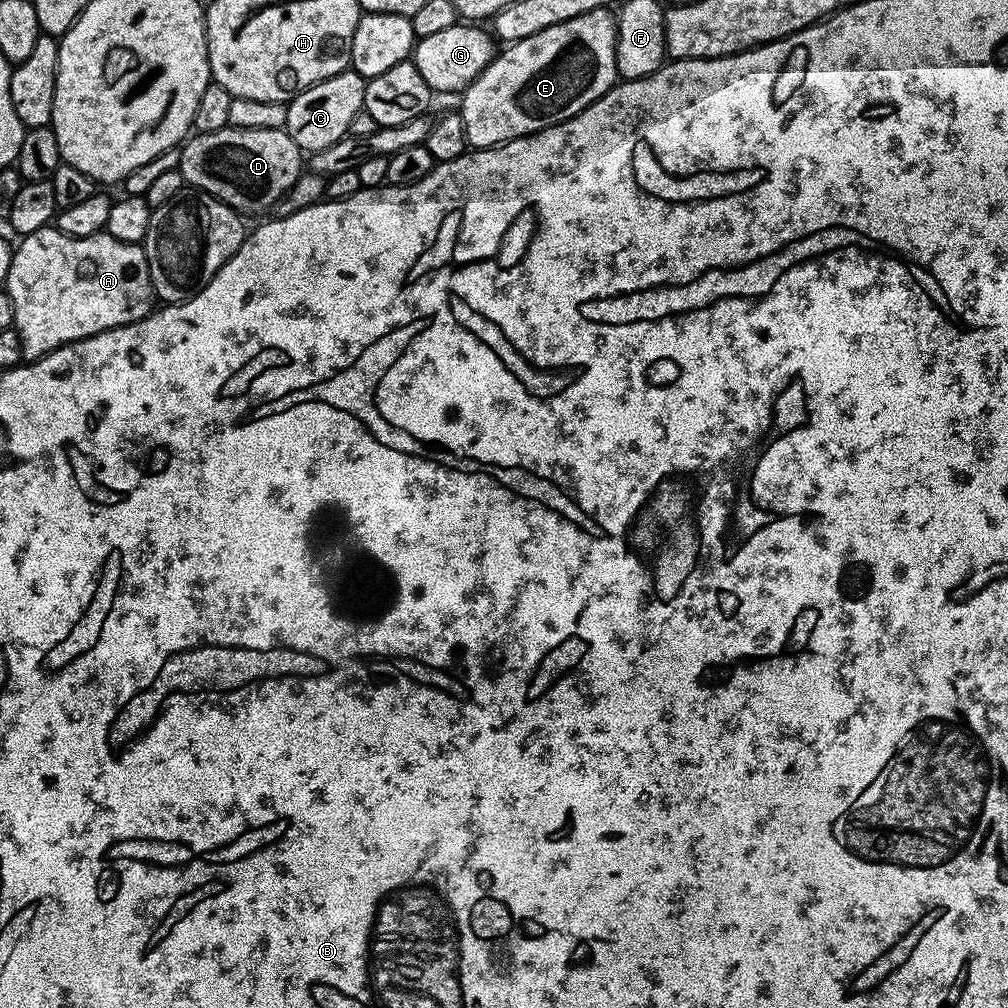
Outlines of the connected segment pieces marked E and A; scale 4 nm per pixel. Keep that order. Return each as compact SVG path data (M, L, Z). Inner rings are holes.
M599 8L590 10L590 14L578 14L578 18L570 18L570 22L558 22L558 26L546 26L546 30L538 30L538 34L530 34L530 38L511 41L505 50L497 51L492 61L474 78L474 82L464 89L459 97L460 105L458 111L462 122L466 126L466 138L473 149L494 148L498 144L507 144L510 140L517 140L523 136L533 136L536 132L546 130L555 124L561 124L567 120L572 120L584 108L590 107L600 96L605 96L609 90L617 83L616 74L616 16L609 9Z
M55 226L25 236L19 243L12 253L6 291L10 302L14 302L14 327L18 338L22 338L25 361L40 360L64 344L145 320L153 311L152 279L140 244L118 242L118 238L107 234L74 238L62 234Z

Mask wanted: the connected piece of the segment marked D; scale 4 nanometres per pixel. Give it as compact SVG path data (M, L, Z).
M229 126L213 132L196 132L191 138L185 139L180 148L178 171L184 175L185 185L202 192L209 192L211 196L235 208L241 214L267 213L300 177L302 171L300 156L302 157L302 149L292 141L290 134L284 128L246 130Z

